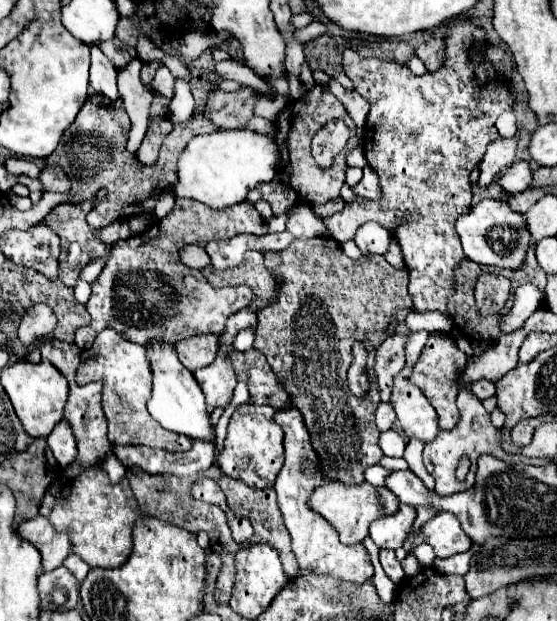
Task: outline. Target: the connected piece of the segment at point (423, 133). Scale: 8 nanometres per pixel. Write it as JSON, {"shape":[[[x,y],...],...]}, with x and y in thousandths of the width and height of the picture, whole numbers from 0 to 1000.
{"shape":[[[822,37],[804,47],[797,66],[801,85],[794,108],[761,121],[740,121],[729,105],[711,108],[704,98],[682,98],[671,92],[654,95],[632,79],[618,82],[618,114],[625,127],[632,127],[636,147],[643,147],[664,166],[664,182],[654,201],[654,250],[661,266],[682,285],[686,317],[671,322],[643,317],[632,327],[621,327],[614,340],[582,349],[582,362],[589,372],[596,372],[603,388],[636,385],[639,369],[661,356],[675,356],[686,366],[697,366],[700,378],[718,391],[729,433],[736,436],[732,469],[743,485],[743,498],[758,504],[801,504],[801,485],[815,472],[815,433],[833,417],[815,359],[819,346],[837,346],[844,340],[847,301],[840,285],[847,269],[865,259],[873,237],[898,224],[887,205],[894,185],[916,176],[923,166],[912,130],[898,127],[873,95],[876,66],[865,43],[851,37]]]}

